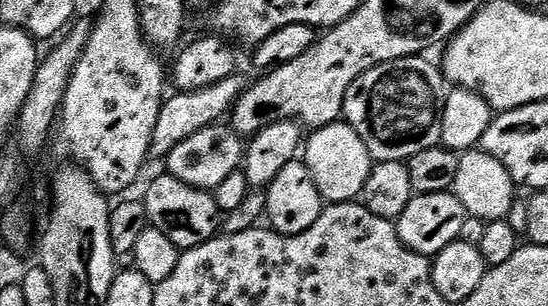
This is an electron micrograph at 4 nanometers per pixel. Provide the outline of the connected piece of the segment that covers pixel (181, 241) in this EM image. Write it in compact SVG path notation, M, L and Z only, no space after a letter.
M162 174L147 188L145 203L150 227L161 230L179 249L196 248L209 242L221 228L221 213L208 189L194 188L170 174Z

